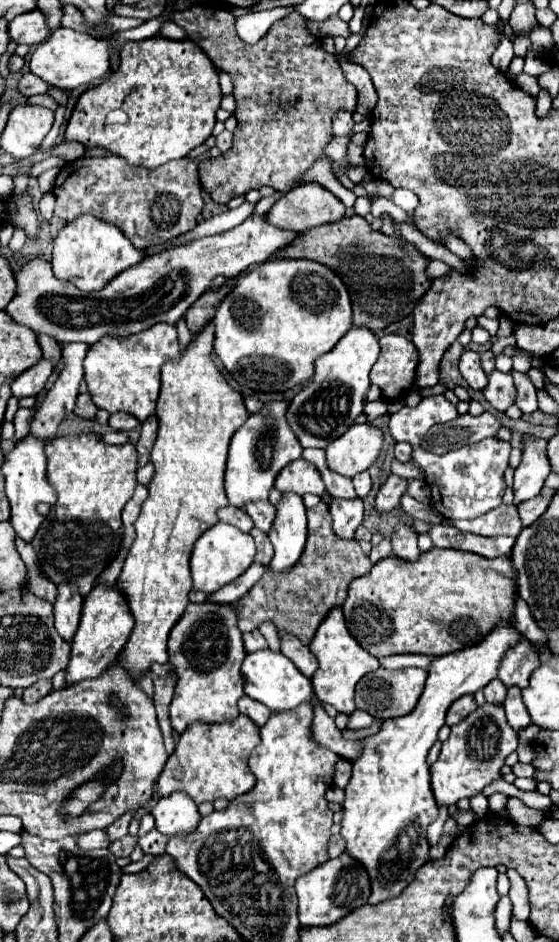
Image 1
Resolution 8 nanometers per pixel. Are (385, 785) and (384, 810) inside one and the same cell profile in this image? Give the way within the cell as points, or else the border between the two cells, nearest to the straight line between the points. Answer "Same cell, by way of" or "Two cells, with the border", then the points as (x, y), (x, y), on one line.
Same cell, by way of (392, 796)

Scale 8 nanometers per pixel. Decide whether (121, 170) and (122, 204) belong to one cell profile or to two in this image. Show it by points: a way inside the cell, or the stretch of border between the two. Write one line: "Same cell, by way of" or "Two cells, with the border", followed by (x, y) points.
Same cell, by way of (117, 188)

